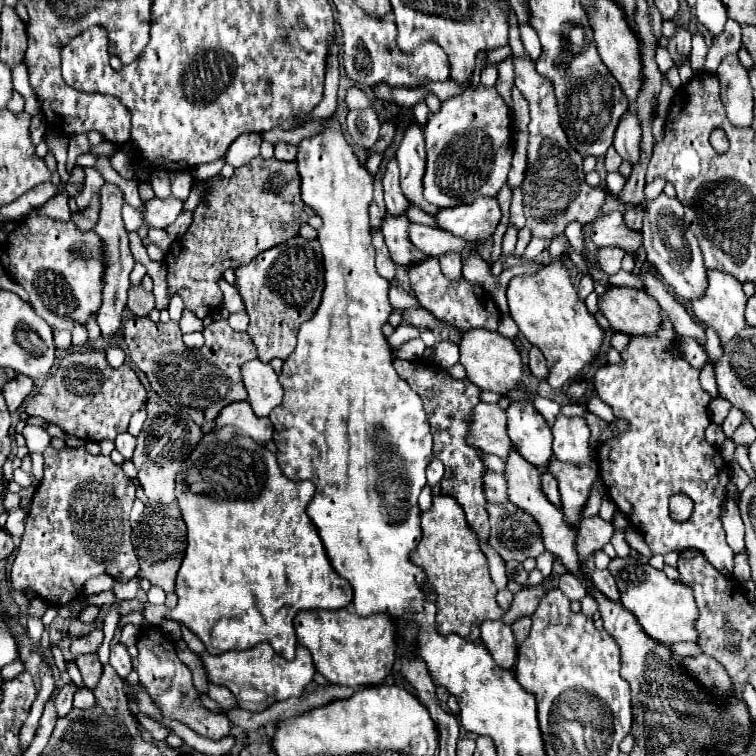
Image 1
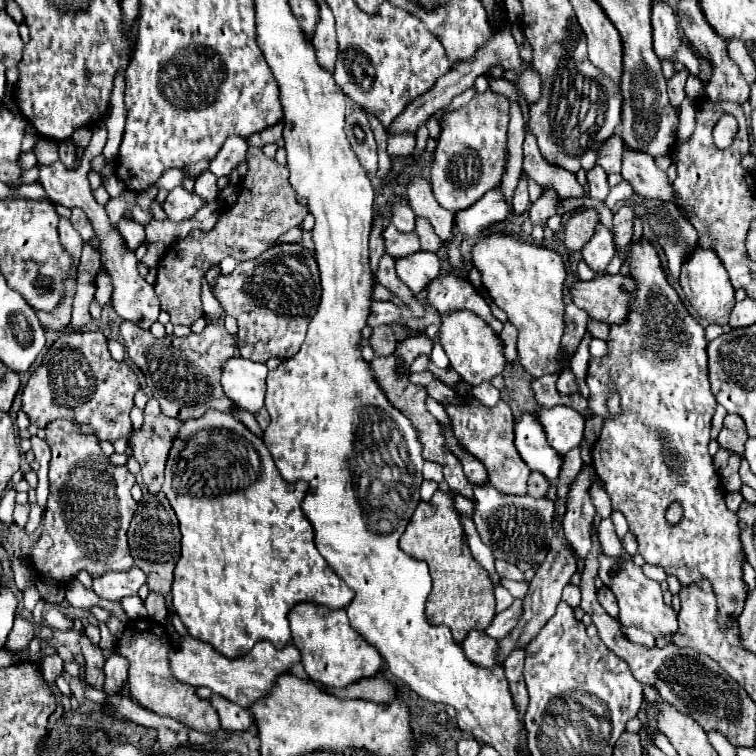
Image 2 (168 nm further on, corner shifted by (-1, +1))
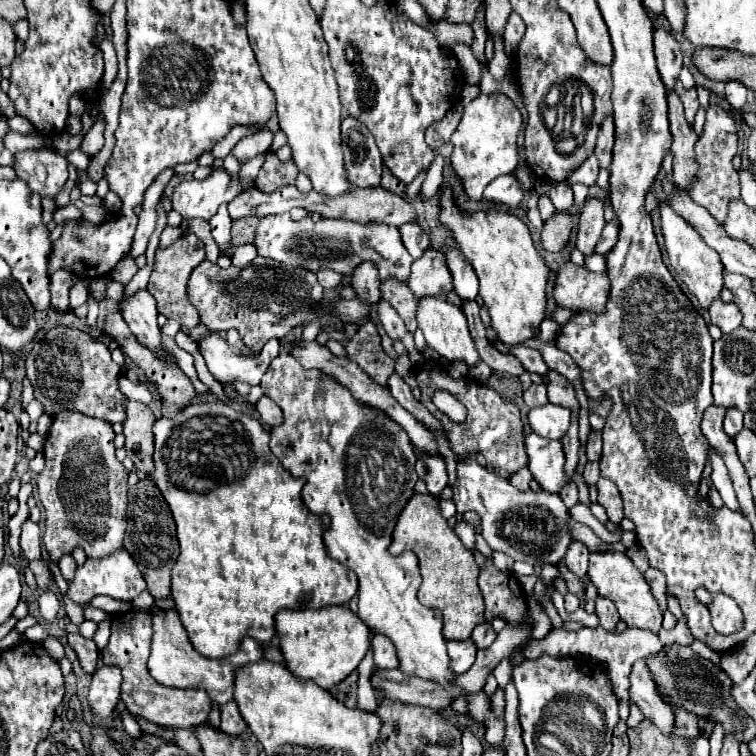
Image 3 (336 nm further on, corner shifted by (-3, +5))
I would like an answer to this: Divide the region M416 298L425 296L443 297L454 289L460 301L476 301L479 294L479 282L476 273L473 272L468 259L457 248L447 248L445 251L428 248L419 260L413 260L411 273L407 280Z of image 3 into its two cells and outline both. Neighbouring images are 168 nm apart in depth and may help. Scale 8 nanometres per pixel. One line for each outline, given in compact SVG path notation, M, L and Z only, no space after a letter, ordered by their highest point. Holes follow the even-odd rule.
M428 248L419 260L413 260L407 286L416 298L443 297L450 294L454 289L454 282L448 269L445 252Z
M447 248L444 252L448 269L452 273L456 295L462 302L476 301L479 294L479 282L468 259L457 248Z

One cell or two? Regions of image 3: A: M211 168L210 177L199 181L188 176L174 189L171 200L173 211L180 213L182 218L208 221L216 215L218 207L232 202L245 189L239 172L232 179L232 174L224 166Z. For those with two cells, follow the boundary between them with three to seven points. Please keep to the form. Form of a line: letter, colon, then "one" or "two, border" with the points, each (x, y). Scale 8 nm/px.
A: one

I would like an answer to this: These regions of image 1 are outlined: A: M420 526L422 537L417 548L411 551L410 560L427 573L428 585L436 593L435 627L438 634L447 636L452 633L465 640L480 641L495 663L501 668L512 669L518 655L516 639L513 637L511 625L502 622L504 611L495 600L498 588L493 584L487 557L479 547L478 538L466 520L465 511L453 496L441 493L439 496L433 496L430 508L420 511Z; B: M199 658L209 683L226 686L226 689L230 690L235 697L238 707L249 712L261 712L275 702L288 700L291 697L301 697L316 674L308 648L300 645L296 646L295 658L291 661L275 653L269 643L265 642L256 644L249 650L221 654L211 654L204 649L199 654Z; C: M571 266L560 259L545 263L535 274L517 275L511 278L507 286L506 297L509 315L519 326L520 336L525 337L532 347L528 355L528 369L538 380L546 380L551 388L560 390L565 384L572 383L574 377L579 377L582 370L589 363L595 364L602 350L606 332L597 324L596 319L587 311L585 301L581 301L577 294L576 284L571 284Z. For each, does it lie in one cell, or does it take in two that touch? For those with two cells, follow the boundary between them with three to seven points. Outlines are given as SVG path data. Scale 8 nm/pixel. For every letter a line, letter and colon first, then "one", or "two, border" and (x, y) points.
A: two, border (501, 620), (486, 619), (479, 627), (480, 640)
B: one
C: two, border (532, 346), (534, 345), (540, 351), (545, 360), (548, 372), (547, 379)

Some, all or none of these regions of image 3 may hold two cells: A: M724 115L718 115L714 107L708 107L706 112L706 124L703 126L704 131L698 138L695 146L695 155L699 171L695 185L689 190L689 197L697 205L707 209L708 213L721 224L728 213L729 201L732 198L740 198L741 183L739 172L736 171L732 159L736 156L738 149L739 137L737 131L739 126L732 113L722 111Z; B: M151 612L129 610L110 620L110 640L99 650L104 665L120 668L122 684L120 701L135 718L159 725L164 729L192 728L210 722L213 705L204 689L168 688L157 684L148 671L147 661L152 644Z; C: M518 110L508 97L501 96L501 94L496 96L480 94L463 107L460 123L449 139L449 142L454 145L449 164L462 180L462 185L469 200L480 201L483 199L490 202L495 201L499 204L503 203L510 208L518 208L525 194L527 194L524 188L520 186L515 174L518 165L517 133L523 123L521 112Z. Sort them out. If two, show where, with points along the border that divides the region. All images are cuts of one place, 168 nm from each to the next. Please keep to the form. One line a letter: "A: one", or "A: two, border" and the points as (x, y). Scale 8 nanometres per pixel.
A: one
B: one
C: two, border (514, 173), (496, 176), (482, 191), (483, 198)

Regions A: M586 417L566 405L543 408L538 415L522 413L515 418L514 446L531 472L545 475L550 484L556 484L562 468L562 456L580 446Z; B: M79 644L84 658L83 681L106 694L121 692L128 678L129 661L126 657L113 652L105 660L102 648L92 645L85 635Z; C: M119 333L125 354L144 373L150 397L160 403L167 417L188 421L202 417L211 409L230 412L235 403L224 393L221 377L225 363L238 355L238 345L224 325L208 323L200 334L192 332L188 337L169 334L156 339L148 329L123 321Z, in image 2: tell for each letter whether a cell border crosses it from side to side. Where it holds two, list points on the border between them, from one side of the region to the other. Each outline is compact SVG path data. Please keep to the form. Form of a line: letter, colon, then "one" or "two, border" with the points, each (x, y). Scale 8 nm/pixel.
A: two, border (536, 415), (545, 433), (547, 442), (561, 456)
B: two, border (105, 660), (103, 667), (104, 691)
C: one

